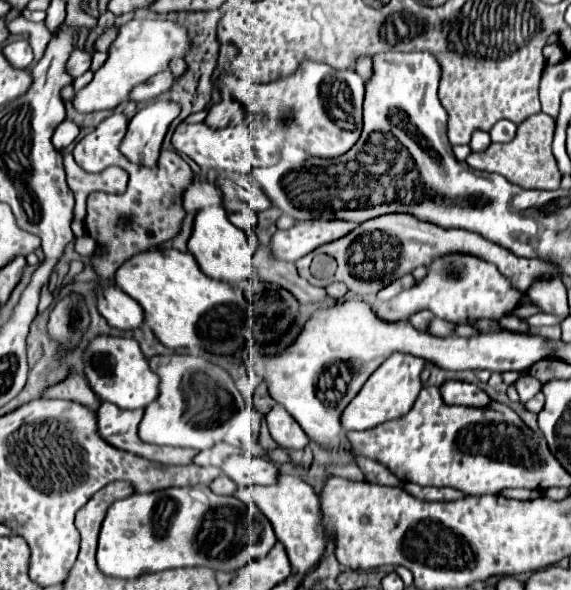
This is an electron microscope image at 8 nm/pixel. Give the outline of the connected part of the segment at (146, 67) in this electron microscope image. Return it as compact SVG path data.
M130 20L128 24L120 26L120 34L112 44L106 62L94 72L90 84L76 90L72 98L72 106L82 114L96 112L96 110L112 110L122 100L128 98L134 86L152 78L156 72L162 72L170 60L186 54L188 54L188 34L178 22Z

